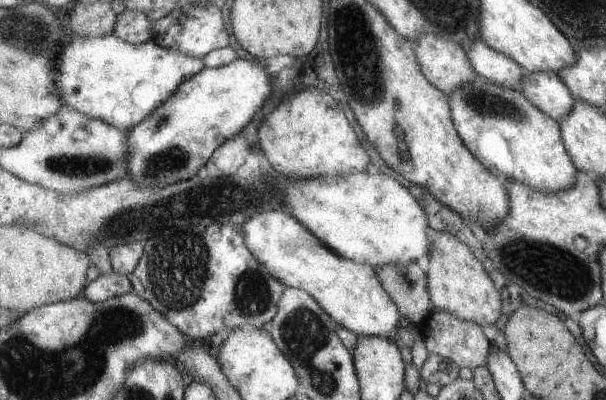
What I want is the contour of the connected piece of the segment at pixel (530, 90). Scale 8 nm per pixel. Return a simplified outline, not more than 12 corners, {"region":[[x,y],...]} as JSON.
{"region":[[528,73],[522,91],[559,122],[576,98],[559,73]]}

